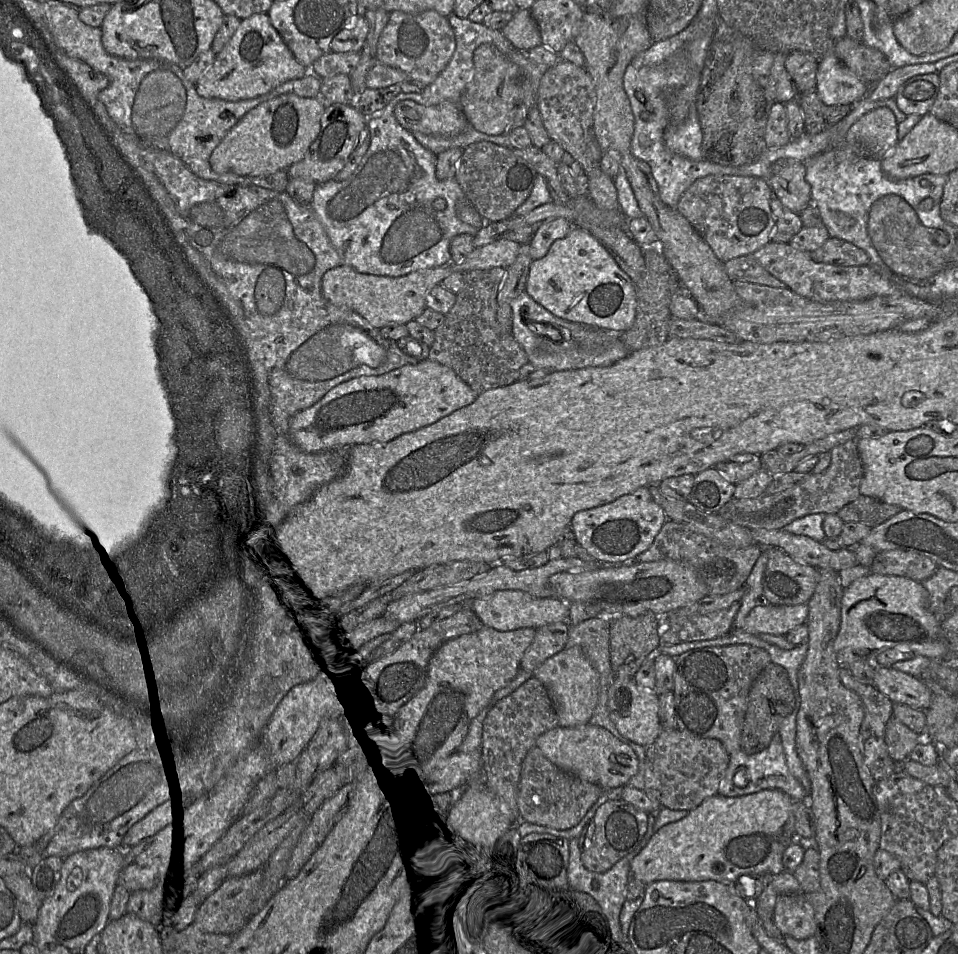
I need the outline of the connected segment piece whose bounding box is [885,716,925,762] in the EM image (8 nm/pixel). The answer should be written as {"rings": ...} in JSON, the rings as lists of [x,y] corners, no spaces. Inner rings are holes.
{"rings":[[[894,716],[888,721],[885,728],[885,743],[890,757],[895,762],[909,759],[915,746],[925,739],[912,731]]]}

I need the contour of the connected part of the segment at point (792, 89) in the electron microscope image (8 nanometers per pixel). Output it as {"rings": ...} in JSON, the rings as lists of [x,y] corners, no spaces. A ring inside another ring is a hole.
{"rings":[[[776,53],[768,82],[763,87],[767,98],[772,102],[787,103],[798,98],[797,87],[786,69],[787,53]]]}

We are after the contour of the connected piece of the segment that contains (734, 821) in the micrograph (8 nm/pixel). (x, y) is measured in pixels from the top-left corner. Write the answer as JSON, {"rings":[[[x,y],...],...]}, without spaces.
{"rings":[[[763,789],[734,797],[719,793],[710,796],[699,806],[690,810],[683,819],[669,823],[654,832],[646,846],[632,859],[630,878],[645,885],[660,880],[714,880],[734,885],[743,874],[777,875],[784,871],[785,849],[797,840],[794,827],[795,802],[789,795],[778,789]]]}

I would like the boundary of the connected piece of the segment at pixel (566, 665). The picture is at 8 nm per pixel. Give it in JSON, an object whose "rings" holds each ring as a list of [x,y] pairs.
{"rings":[[[580,646],[566,647],[549,657],[533,672],[542,682],[552,701],[561,727],[577,727],[589,723],[599,698],[599,674]]]}

